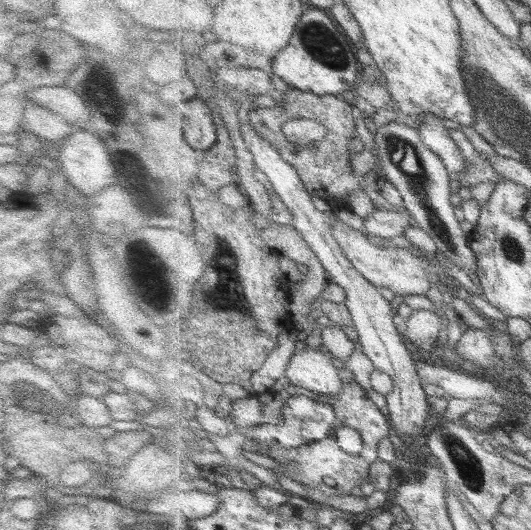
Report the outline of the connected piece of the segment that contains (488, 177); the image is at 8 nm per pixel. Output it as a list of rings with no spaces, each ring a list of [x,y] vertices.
[[[458,128],[451,130],[455,142],[459,145],[464,157],[467,158],[467,170],[460,175],[460,182],[464,188],[474,188],[484,182],[496,182],[496,185],[502,183],[505,178],[498,173],[492,162],[489,162],[485,156],[476,150],[476,146],[468,139],[468,134]]]

